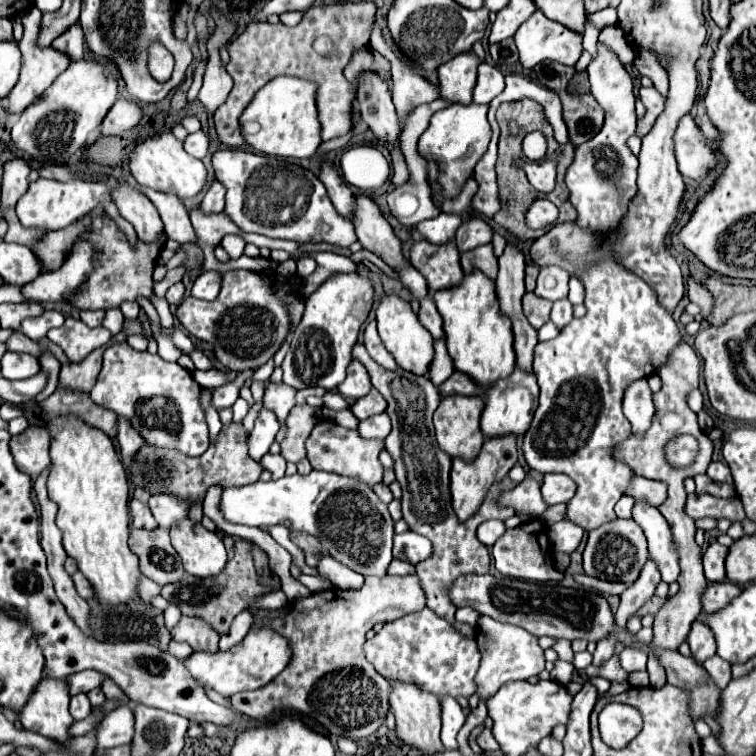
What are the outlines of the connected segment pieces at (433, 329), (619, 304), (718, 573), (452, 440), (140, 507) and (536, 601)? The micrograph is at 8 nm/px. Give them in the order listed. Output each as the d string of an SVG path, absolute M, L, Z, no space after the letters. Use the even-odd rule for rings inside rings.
M431 297L421 299L419 305L421 305L421 307L419 307L419 313L417 313L417 315L419 315L421 325L433 335L433 339L443 337L443 321L441 321L441 315L439 315L439 311L437 311L433 299L431 299Z
M611 257L607 261L601 261L597 267L587 267L581 275L579 275L581 283L585 285L585 307L587 307L587 315L583 319L573 319L555 339L551 341L545 341L545 343L537 343L535 347L535 361L533 361L533 371L535 371L535 377L537 377L537 383L539 383L539 389L541 389L541 395L539 395L539 407L533 415L533 423L529 427L529 431L525 433L523 437L523 455L525 455L525 461L527 465L537 471L537 473L565 473L569 475L575 483L577 483L577 493L575 493L575 499L571 499L567 503L567 519L571 519L573 523L581 525L585 531L591 531L607 521L613 521L615 519L615 503L621 499L621 495L625 495L627 487L629 487L629 481L633 479L633 471L625 465L625 463L619 463L613 459L611 451L631 435L631 427L629 425L623 425L623 411L621 411L621 401L623 401L623 393L625 389L635 381L635 379L647 379L651 375L655 375L659 371L659 367L663 367L663 363L667 363L669 359L669 353L683 341L683 337L679 335L679 327L677 323L673 321L671 313L667 313L659 303L657 303L657 297L653 293L653 289L643 281L639 279L637 275L633 275L631 271L627 271L625 267L621 267L621 263L617 261L611 261Z
M717 541L711 543L703 551L703 571L707 581L725 581L725 557L727 557L727 547L719 545Z
M447 397L441 399L435 415L433 415L433 425L435 425L435 439L451 459L459 457L463 461L471 461L475 455L479 455L481 445L483 445L483 433L479 427L481 413L483 413L483 399L479 397Z
M133 499L129 503L129 513L131 513L131 525L135 529L155 529L157 527L157 523L155 523L155 519L145 503Z
M463 575L449 589L449 597L455 607L471 607L481 615L489 615L491 619L519 625L535 637L555 637L555 639L585 639L599 641L609 633L617 633L617 639L625 647L649 649L649 645L633 643L633 635L627 629L615 631L613 613L603 595L583 589L569 589L559 583L533 583L509 577L493 577L493 575Z

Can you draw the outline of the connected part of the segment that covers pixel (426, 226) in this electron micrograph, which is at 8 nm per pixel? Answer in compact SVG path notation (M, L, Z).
M439 213L439 217L435 217L435 219L421 221L417 225L417 231L425 241L429 241L433 245L445 245L445 243L453 241L455 231L459 229L459 223L461 223L459 215Z

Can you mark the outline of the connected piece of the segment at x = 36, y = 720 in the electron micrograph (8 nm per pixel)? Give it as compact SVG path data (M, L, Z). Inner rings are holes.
M43 675L43 683L35 687L31 703L27 703L27 707L21 711L21 723L25 729L55 739L57 743L71 739L67 733L73 723L73 717L69 715L67 679L51 679Z

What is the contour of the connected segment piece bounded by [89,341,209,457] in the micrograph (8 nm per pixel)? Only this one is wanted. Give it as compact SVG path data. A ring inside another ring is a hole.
M125 341L109 347L103 355L103 369L99 371L97 383L91 389L91 399L105 407L115 411L119 417L127 417L143 435L143 439L153 447L165 447L165 449L177 449L185 455L201 455L209 447L209 431L205 423L205 413L199 405L199 383L193 379L193 375L179 367L177 363L167 363L159 355L151 355L149 351L135 351ZM149 399L165 399L165 407L175 407L171 411L171 421L177 425L175 429L149 429L141 415L137 413L137 407L141 407Z

